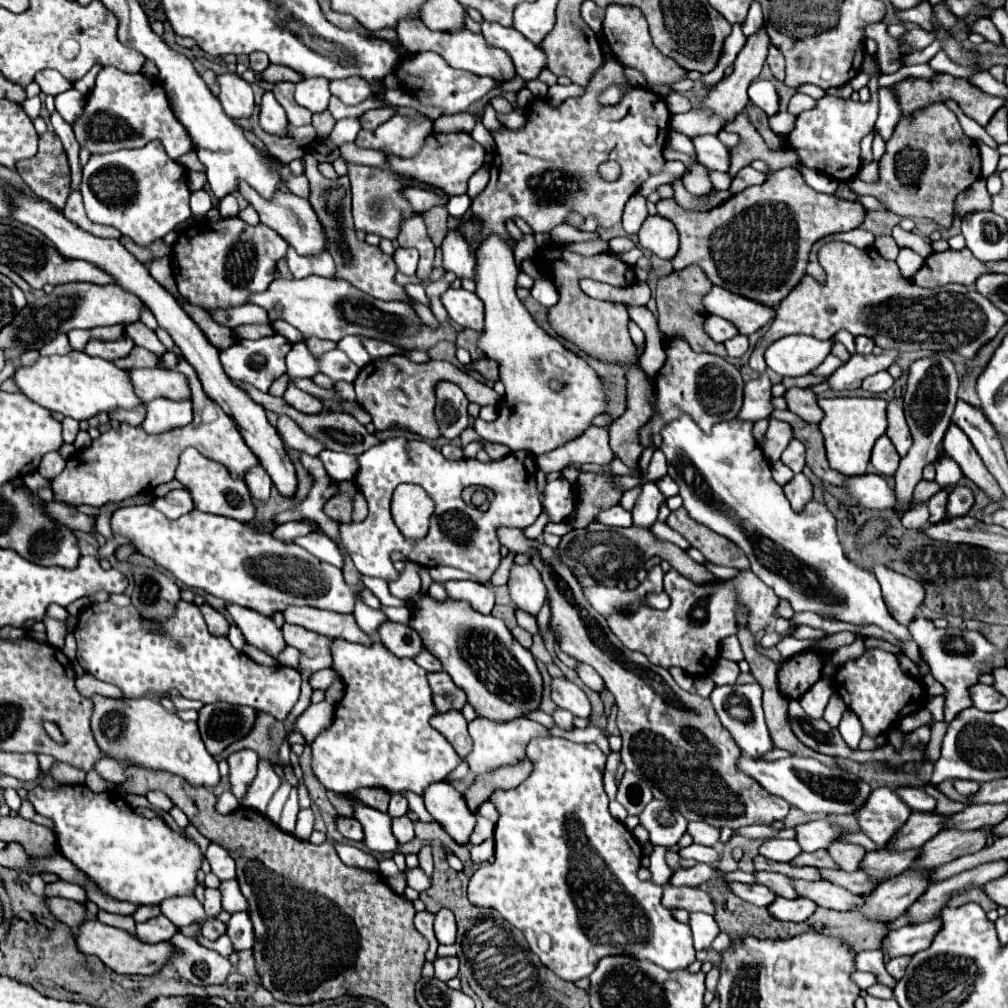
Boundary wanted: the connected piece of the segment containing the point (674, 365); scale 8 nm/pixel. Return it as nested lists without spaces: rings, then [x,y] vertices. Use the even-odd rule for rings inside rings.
[[[674,341],[666,343],[666,363],[656,375],[656,395],[660,403],[660,415],[652,417],[648,427],[640,431],[640,439],[644,439],[644,445],[650,445],[650,433],[658,433],[658,429],[668,421],[680,415],[680,411],[688,411],[696,425],[708,433],[714,423],[722,421],[732,421],[738,417],[740,407],[742,407],[742,375],[740,371],[730,365],[726,359],[716,357],[716,355],[706,355],[706,353],[694,353],[688,349],[688,343],[684,341]]]

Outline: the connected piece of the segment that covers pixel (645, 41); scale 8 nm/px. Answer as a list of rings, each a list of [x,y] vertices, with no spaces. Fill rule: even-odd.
[[[610,5],[606,9],[606,19],[604,19],[604,35],[608,39],[608,45],[612,49],[612,53],[628,67],[634,67],[642,73],[646,73],[648,77],[648,87],[652,91],[656,91],[656,95],[660,97],[668,97],[670,91],[670,83],[680,81],[686,77],[686,71],[682,67],[678,67],[676,63],[672,63],[672,59],[660,55],[660,51],[656,51],[650,33],[648,33],[648,25],[646,19],[642,15],[640,9],[636,7],[622,7],[622,5]]]

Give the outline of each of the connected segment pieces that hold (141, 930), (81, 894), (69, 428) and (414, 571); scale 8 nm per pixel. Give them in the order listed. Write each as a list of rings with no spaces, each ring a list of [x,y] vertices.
[[[158,915],[154,919],[148,919],[146,923],[138,923],[136,925],[136,937],[140,941],[144,941],[144,943],[170,941],[176,931],[178,929],[174,927],[174,923],[168,917],[164,917],[164,915]]]
[[[50,883],[46,885],[46,895],[54,895],[54,897],[64,897],[64,899],[72,899],[76,903],[82,903],[86,905],[88,903],[88,895],[86,895],[86,889],[78,883]]]
[[[64,417],[64,421],[62,421],[62,439],[64,439],[64,443],[74,443],[78,431],[80,431],[78,421],[74,421],[70,417]]]
[[[406,561],[406,569],[400,571],[398,579],[389,583],[389,590],[398,599],[408,601],[416,589],[420,589],[420,567]]]

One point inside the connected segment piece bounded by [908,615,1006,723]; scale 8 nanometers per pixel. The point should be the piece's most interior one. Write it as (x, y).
(957, 657)

